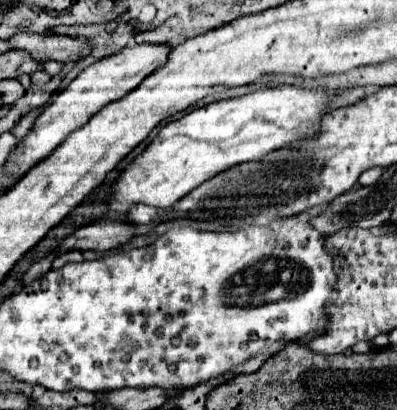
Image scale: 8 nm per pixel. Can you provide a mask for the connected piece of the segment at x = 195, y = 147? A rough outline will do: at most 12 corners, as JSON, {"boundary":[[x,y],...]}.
{"boundary":[[265,85],[169,121],[109,211],[171,207],[315,139],[343,89]]}

